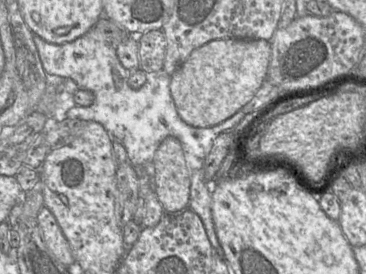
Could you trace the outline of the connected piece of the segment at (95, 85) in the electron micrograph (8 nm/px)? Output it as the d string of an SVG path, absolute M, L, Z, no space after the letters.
M92 28L84 36L69 43L51 44L36 35L33 35L33 41L43 68L49 76L72 79L78 88L87 89L95 95L92 105L74 106L67 112L67 117L102 124L114 140L123 144L132 166L151 165L155 152L166 137L173 136L180 141L190 176L188 208L201 218L214 253L223 257L212 218L212 182L205 179L204 165L215 138L223 132L233 130L243 119L237 118L241 113L212 127L198 128L188 125L180 118L171 96L171 75L163 69L150 72L146 74L146 83L140 89L130 88L129 70L122 66L115 48L107 43L96 29Z

